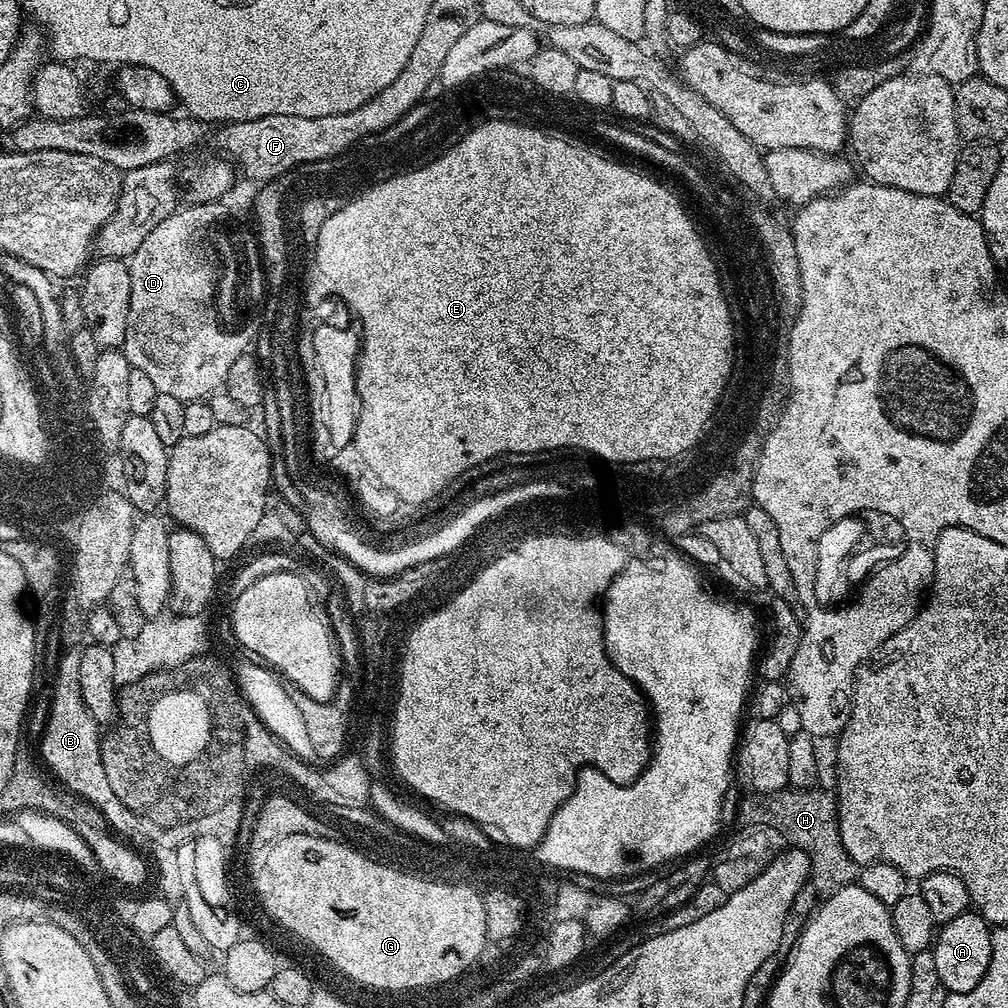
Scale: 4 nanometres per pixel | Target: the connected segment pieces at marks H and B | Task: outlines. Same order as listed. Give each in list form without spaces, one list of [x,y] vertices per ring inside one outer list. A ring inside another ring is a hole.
[[[817,786],[809,789],[788,788],[782,792],[770,795],[745,795],[745,799],[738,806],[738,821],[740,826],[764,824],[776,828],[785,843],[797,851],[808,856],[809,885],[815,889],[817,895],[829,896],[839,888],[855,883],[860,876],[861,865],[850,858],[850,854],[842,846],[839,827],[839,799],[835,791],[824,791]]]
[[[68,646],[63,650],[65,652],[60,656],[60,665],[56,668],[56,685],[52,688],[52,705],[48,708],[44,737],[40,740],[39,759],[43,767],[63,787],[95,806],[117,836],[145,853],[163,853],[166,846],[160,841],[160,831],[138,814],[134,814],[134,810],[122,806],[122,802],[118,802],[118,794],[114,794],[109,780],[106,779],[106,770],[102,770],[100,753],[102,728],[94,722],[94,718],[90,718],[90,710],[86,710],[86,702],[82,702],[82,682],[78,682],[82,654],[80,648],[76,646]]]

